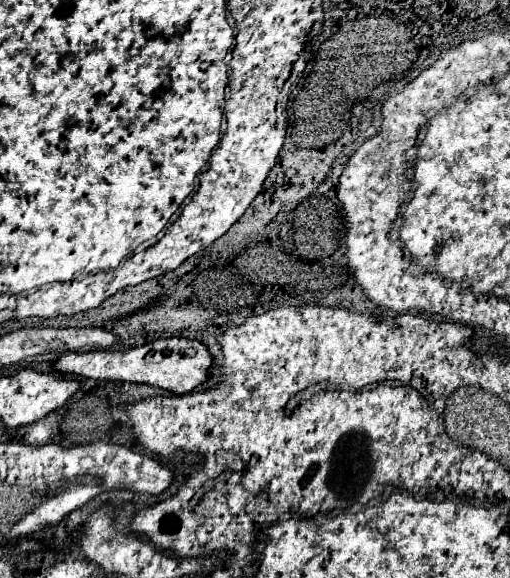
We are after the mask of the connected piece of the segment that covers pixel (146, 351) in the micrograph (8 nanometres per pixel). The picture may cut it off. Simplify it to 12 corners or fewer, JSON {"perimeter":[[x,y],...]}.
{"perimeter":[[201,341],[67,353],[61,373],[185,395],[209,379]]}

